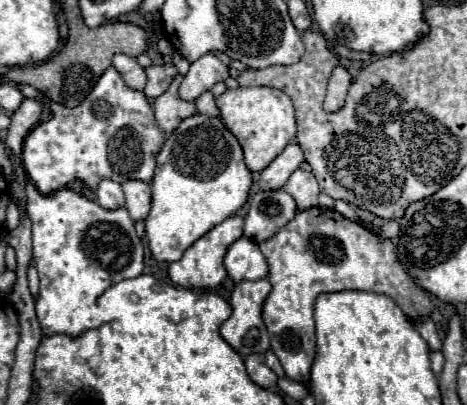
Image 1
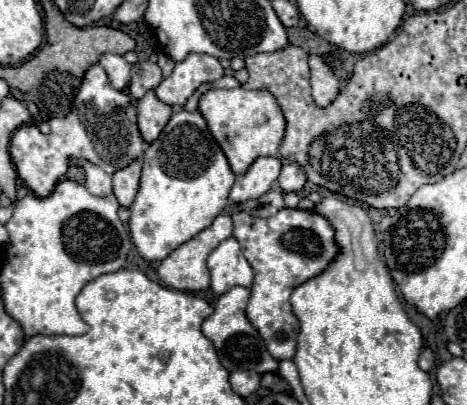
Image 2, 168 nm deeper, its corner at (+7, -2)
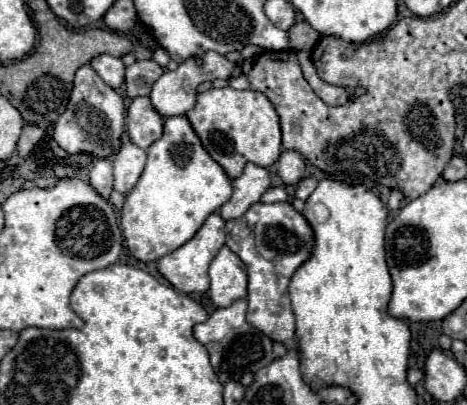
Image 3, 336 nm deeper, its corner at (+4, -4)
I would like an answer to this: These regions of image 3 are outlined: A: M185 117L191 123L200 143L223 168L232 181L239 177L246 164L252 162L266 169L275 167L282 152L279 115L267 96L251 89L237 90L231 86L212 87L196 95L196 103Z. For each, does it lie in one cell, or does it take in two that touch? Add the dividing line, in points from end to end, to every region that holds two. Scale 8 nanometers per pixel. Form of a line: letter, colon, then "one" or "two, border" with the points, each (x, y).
A: one

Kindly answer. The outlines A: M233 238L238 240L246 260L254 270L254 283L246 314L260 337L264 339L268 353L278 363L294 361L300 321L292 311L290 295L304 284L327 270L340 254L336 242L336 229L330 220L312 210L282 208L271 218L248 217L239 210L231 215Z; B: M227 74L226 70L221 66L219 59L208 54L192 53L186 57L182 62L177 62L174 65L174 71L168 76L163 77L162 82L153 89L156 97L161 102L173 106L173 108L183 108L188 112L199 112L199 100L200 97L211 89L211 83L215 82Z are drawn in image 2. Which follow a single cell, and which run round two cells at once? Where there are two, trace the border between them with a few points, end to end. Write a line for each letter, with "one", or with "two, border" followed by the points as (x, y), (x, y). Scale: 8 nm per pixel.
A: one
B: two, border (210, 83), (205, 82), (201, 84), (185, 101), (183, 107)

